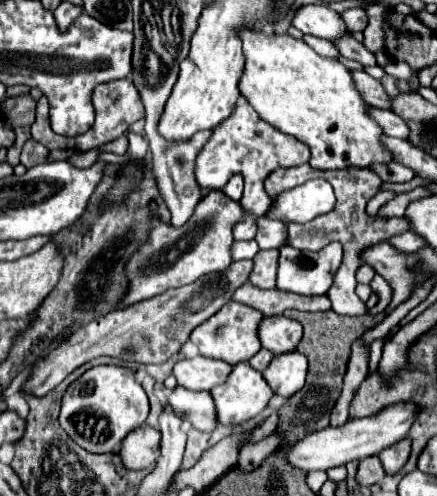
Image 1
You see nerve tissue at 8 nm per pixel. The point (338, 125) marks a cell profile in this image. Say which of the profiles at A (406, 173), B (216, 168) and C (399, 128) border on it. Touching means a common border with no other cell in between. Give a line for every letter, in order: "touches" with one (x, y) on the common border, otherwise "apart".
A: touches (382, 164)
B: touches (278, 129)
C: touches (376, 121)

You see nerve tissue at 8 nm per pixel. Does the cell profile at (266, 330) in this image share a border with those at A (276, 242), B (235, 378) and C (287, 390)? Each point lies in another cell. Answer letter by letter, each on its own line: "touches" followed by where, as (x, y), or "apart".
A: apart
B: apart
C: touches (285, 352)

